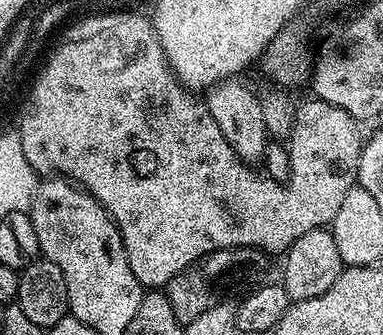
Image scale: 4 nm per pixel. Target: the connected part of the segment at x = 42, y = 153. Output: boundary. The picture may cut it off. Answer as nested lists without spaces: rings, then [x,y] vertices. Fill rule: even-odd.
[[[112,16],[106,19],[93,19],[88,23],[73,25],[70,33],[59,41],[50,52],[47,64],[39,71],[31,92],[25,95],[24,117],[22,118],[22,134],[27,155],[30,155],[32,166],[40,176],[62,177],[70,179],[72,183],[88,191],[93,198],[102,205],[113,217],[117,229],[121,233],[121,241],[125,245],[125,253],[129,267],[133,269],[133,277],[145,289],[163,289],[171,282],[171,278],[181,273],[189,264],[197,262],[203,256],[220,251],[226,247],[256,247],[258,251],[272,253],[279,251],[286,253],[297,237],[318,227],[326,228],[337,217],[337,209],[345,202],[345,193],[357,186],[359,177],[359,158],[363,152],[364,136],[359,136],[360,124],[345,109],[337,109],[337,105],[329,105],[329,101],[308,97],[304,103],[297,106],[297,117],[289,136],[289,150],[291,154],[291,175],[286,183],[273,180],[262,170],[246,163],[225,141],[221,133],[221,125],[213,121],[206,102],[198,94],[192,93],[179,82],[166,52],[159,40],[155,28],[147,27],[141,19],[131,16]]]

